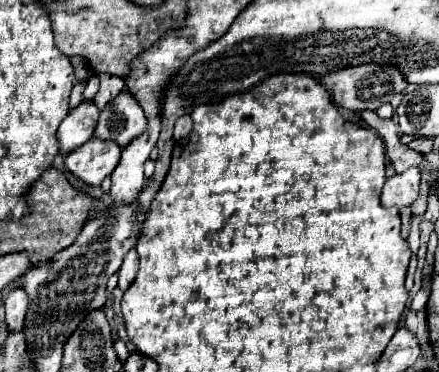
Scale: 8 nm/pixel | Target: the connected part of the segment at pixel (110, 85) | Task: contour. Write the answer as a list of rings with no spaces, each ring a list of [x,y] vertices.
[[[97,74],[97,76],[101,78],[101,88],[99,88],[93,102],[99,110],[103,110],[125,88],[125,82],[117,76],[111,76],[111,74]]]

